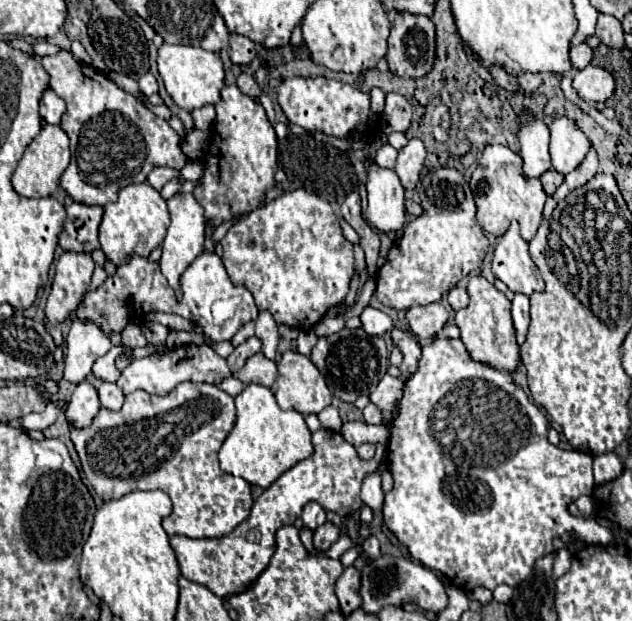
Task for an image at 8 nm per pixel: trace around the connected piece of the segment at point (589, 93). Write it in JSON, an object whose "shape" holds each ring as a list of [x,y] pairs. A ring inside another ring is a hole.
{"shape":[[[588,65],[584,71],[576,73],[572,87],[586,103],[604,103],[612,97],[616,83],[612,75],[608,75],[608,71],[604,71],[602,67]]]}

